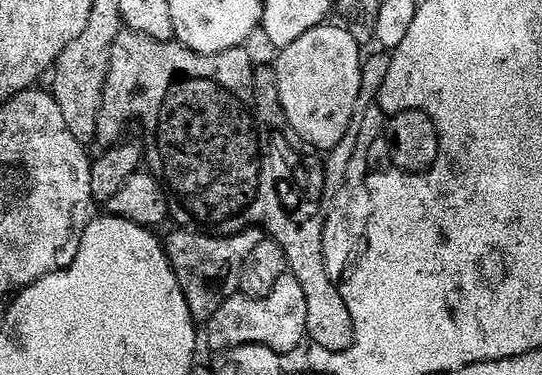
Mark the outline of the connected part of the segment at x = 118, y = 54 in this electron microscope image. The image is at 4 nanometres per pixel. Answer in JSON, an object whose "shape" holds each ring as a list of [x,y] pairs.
{"shape":[[[123,29],[112,49],[99,109],[97,143],[105,149],[120,144],[125,126],[132,119],[138,119],[145,130],[143,143],[147,148],[148,170],[156,173],[171,192],[171,215],[174,220],[177,218],[176,226],[200,229],[211,235],[238,235],[249,227],[262,228],[268,238],[281,246],[289,262],[288,274],[293,275],[295,281],[303,285],[303,293],[307,293],[307,335],[312,346],[346,351],[351,349],[355,337],[351,312],[347,310],[347,301],[343,301],[340,286],[331,281],[327,265],[323,265],[323,247],[317,247],[317,243],[309,239],[309,229],[292,223],[288,213],[281,208],[277,179],[273,176],[274,164],[267,151],[265,156],[257,136],[259,123],[253,109],[255,62],[247,52],[245,47],[236,47],[223,53],[200,55],[182,43],[160,43],[143,33]]]}

